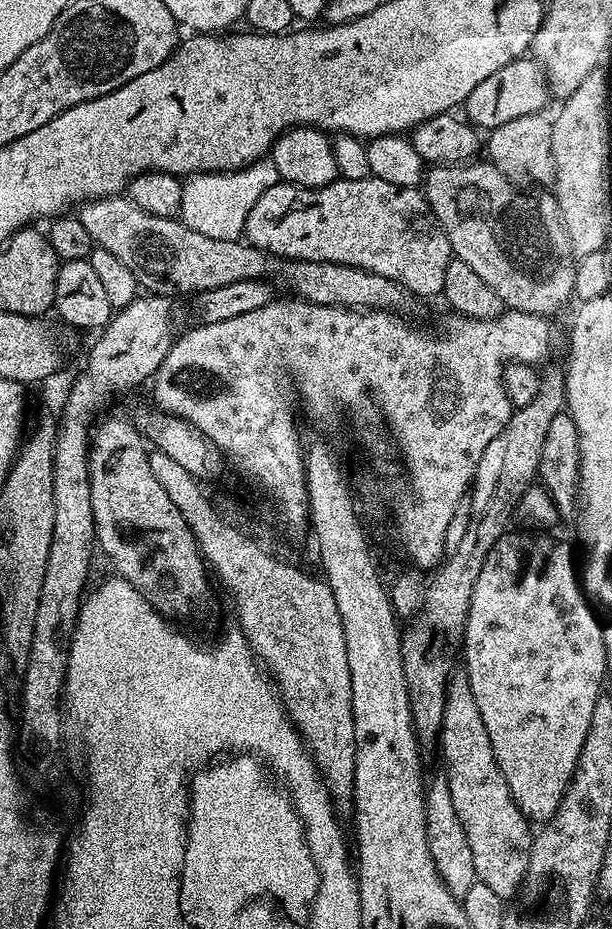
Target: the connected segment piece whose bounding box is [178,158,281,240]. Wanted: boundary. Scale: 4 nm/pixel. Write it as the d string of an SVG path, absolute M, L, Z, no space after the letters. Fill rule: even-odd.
M268 158L257 160L249 168L240 168L237 172L202 172L184 184L179 219L190 226L190 230L204 228L204 234L210 238L239 240L244 236L246 218L250 210L254 210L254 202L258 202L270 186L279 183L278 170Z

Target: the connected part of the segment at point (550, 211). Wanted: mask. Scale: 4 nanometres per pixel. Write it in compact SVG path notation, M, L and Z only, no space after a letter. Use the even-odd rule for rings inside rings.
M465 162L462 164L437 164L427 169L422 181L424 199L436 215L436 221L442 226L446 238L452 247L452 255L466 262L494 294L498 294L505 309L538 314L545 318L552 315L574 296L574 274L576 260L572 244L560 221L559 211L551 199L540 200L536 196L527 196L511 184L509 177L495 164L483 162Z

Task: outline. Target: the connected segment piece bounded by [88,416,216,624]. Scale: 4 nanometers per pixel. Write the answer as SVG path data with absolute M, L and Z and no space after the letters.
M112 416L109 420L101 419L99 423L93 427L90 433L90 443L88 445L88 469L90 470L90 506L94 514L94 530L96 531L96 544L102 551L108 555L108 560L113 564L115 575L123 577L124 580L133 584L145 598L151 602L156 611L165 618L171 618L173 621L189 620L192 624L204 624L216 612L216 600L212 597L212 584L208 581L210 577L210 569L200 552L200 547L196 545L194 534L190 530L190 526L186 526L186 518L182 518L182 510L178 510L178 506L174 506L174 502L170 502L170 494L166 494L166 490L162 490L162 485L158 483L158 478L154 478L153 472L150 470L150 451L149 445L146 443L144 436L136 427L131 419L119 420L118 417Z

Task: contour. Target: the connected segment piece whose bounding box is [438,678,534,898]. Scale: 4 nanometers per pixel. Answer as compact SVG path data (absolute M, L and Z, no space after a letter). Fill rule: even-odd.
M466 678L449 679L442 726L438 745L444 751L443 771L448 777L450 798L462 830L466 830L466 842L470 842L470 854L474 857L474 870L479 883L490 886L494 894L505 898L519 893L526 883L533 829L506 786L506 778L494 758L490 746L490 734L486 734L486 722L478 714L478 702L474 702L474 690Z

